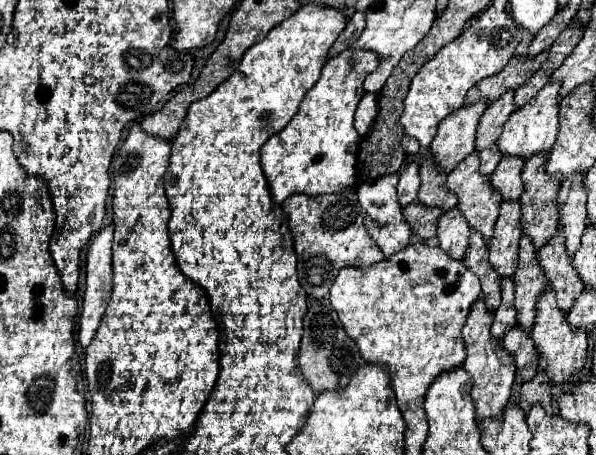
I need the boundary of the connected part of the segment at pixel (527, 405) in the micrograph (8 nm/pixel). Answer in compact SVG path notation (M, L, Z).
M541 370L527 384L523 384L521 392L519 392L519 406L521 406L521 410L525 414L537 402L545 408L547 414L553 414L553 408L551 408L551 386L549 386L547 376L543 376Z

